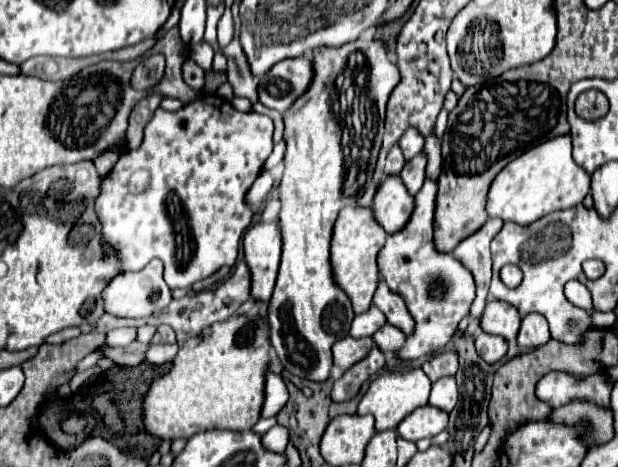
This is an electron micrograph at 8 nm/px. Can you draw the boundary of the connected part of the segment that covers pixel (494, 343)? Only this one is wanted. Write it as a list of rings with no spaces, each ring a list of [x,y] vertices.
[[[482,332],[476,338],[476,350],[480,350],[480,356],[492,364],[504,358],[504,354],[508,352],[508,342],[502,336],[492,336],[492,334]]]

